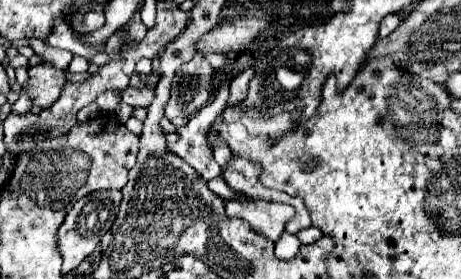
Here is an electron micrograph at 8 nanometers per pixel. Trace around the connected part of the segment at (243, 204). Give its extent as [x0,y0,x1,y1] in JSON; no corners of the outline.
[225,196,295,240]

